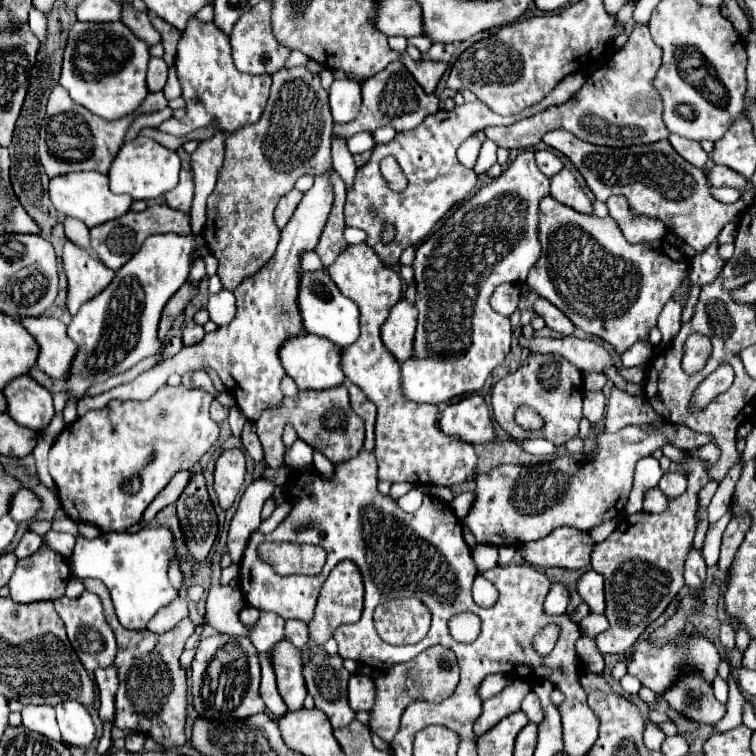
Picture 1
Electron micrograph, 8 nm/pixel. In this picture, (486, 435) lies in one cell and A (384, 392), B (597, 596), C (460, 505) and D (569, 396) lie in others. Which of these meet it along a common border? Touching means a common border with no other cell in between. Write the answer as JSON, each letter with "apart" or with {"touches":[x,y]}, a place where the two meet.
{"A":{"touches":[451,435]},"B":"apart","C":"apart","D":{"touches":[490,414]}}

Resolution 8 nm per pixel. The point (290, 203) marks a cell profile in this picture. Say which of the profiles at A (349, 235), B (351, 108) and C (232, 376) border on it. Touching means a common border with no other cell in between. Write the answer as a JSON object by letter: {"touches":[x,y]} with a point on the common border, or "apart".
{"A":"apart","B":"apart","C":{"touches":[293,212]}}

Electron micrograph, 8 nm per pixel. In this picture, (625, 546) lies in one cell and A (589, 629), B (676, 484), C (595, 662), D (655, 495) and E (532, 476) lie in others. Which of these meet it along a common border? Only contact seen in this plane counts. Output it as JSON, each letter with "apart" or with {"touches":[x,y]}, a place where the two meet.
{"A":{"touches":[607,628]},"B":{"touches":[686,485]},"C":{"touches":[598,647]},"D":{"touches":[658,513]},"E":{"touches":[698,447]}}

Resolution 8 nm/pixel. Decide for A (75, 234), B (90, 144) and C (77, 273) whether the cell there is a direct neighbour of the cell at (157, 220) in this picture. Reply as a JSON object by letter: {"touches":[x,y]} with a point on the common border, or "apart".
{"A":{"touches":[88,240]},"B":"apart","C":{"touches":[102,261]}}

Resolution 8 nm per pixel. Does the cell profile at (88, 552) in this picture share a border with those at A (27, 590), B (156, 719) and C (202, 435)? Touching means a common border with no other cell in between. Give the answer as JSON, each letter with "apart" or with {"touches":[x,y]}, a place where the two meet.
{"A":{"touches":[70,566]},"B":{"touches":[112,604]},"C":{"touches":[113,531]}}

